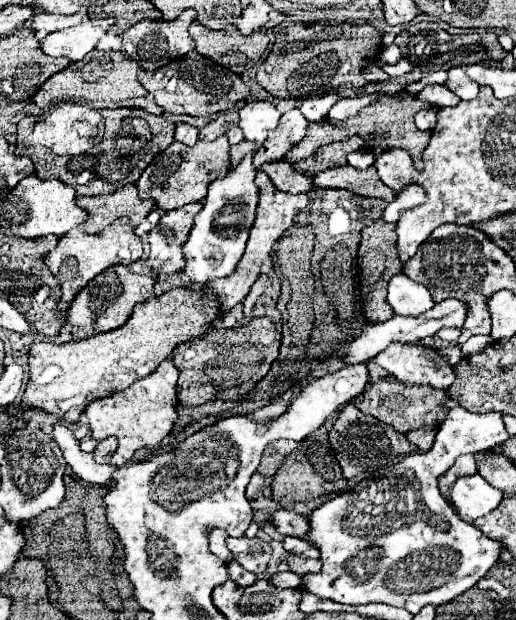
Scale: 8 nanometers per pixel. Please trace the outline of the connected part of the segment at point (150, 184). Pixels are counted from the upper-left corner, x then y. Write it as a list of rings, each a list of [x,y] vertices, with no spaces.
[[[219,137],[215,141],[199,139],[195,147],[185,147],[183,143],[171,143],[163,153],[159,153],[137,179],[137,191],[141,199],[153,199],[157,209],[173,211],[187,203],[197,203],[207,195],[211,181],[221,179],[229,173],[229,141]]]

